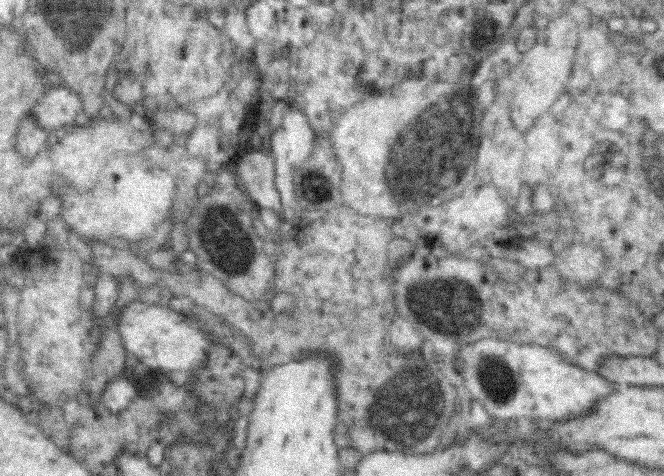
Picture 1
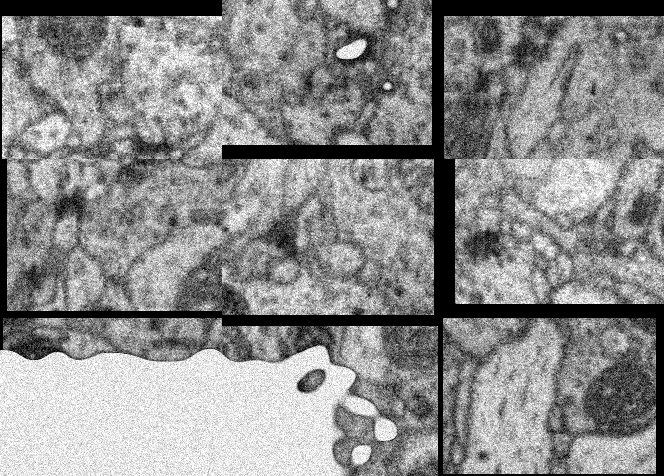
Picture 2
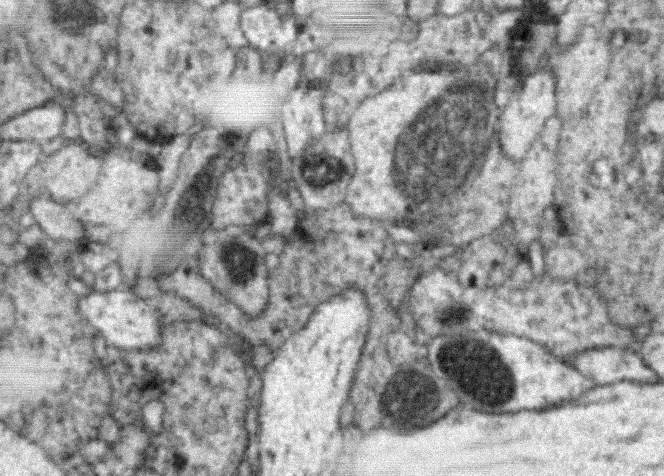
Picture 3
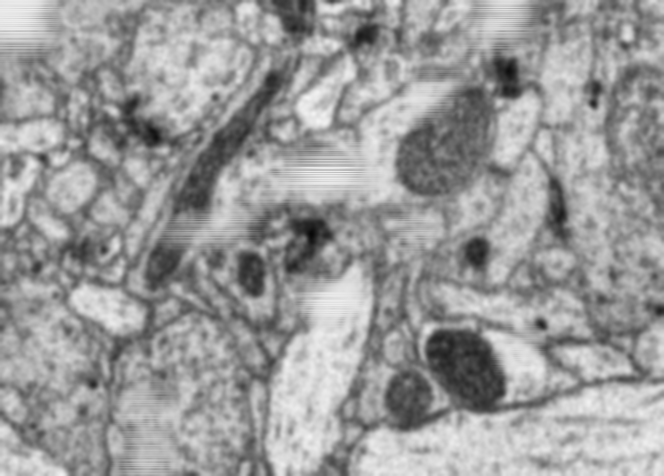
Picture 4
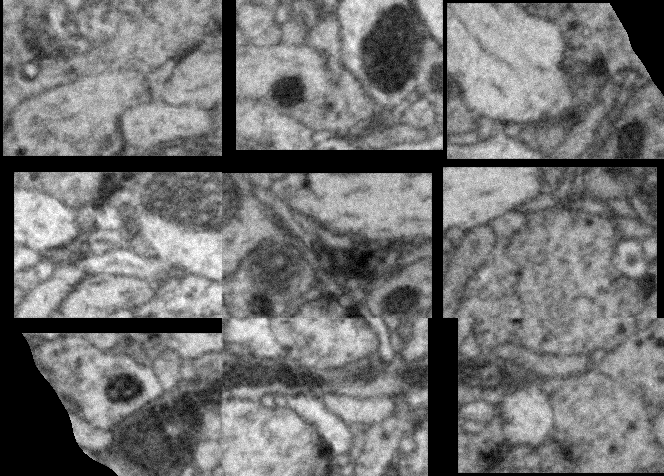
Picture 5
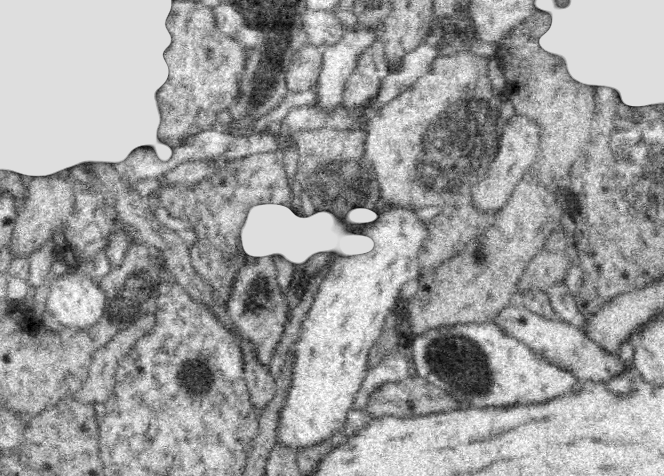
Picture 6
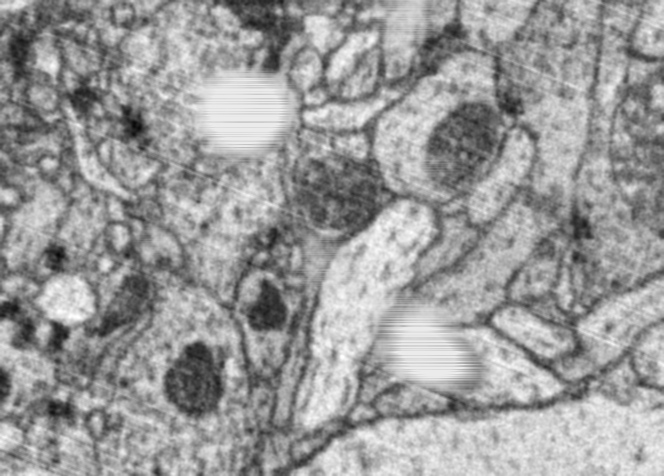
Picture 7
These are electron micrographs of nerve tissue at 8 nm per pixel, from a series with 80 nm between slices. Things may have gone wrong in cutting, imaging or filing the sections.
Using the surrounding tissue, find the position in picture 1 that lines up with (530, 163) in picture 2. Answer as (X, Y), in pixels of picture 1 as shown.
(78, 179)

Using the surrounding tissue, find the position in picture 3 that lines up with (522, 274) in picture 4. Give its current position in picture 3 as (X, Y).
(527, 277)

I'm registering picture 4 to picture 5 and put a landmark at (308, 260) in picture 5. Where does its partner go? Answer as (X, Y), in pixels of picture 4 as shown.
(330, 214)

